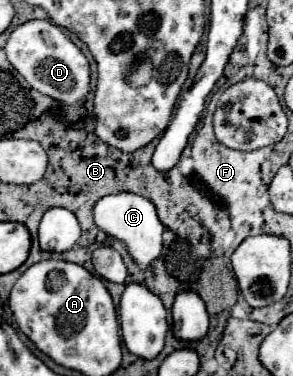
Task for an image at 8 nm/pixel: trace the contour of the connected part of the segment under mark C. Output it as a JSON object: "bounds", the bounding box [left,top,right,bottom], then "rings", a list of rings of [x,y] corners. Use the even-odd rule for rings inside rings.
{"bounds":[94,191,164,269],"rings":[[[128,191],[106,195],[94,205],[94,223],[106,235],[110,235],[110,237],[114,237],[118,241],[124,241],[128,255],[142,269],[148,269],[162,255],[164,225],[160,223],[158,215],[156,215],[156,207],[154,207],[154,203],[148,197],[142,197],[142,195],[136,195],[136,193],[128,193]]]}

